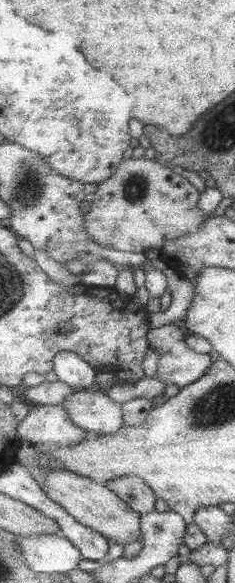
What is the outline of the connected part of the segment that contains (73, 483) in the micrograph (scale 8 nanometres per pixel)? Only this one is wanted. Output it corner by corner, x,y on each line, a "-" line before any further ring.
57,469
47,475
41,483
45,494
53,501
63,506
79,523
87,525
103,533
109,541
117,541
121,545
133,543
143,536
141,531
141,514
129,507
123,499
119,498
111,489
108,489
100,480
96,481
85,475
77,475
73,471

